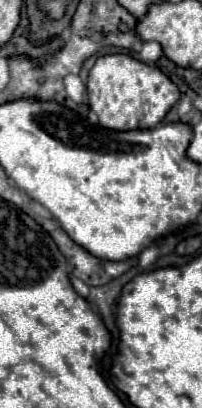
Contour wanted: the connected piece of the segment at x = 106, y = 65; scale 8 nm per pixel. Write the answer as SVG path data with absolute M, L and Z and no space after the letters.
M111 53L95 61L87 81L89 107L97 113L99 123L115 131L149 129L163 121L167 111L179 101L177 85L157 67L149 67L131 55Z

